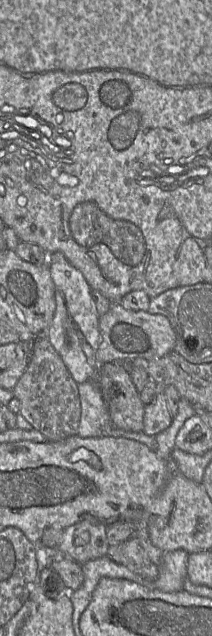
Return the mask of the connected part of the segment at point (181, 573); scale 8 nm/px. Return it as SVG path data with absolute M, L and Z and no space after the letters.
M182 549L163 552L162 561L158 567L159 576L154 581L144 582L144 586L163 592L183 590L187 577L187 560L189 553Z

